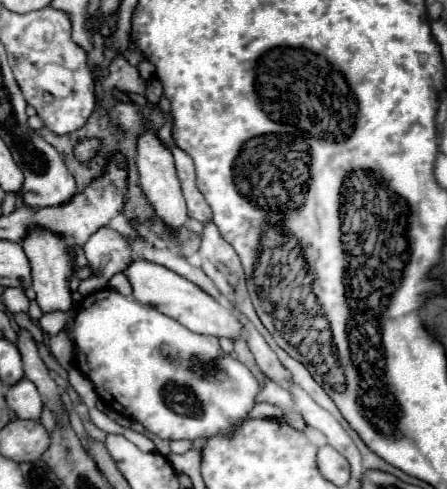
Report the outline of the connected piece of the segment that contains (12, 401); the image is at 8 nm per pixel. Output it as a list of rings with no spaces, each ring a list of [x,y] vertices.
[[[19,379],[17,383],[9,385],[5,399],[17,417],[39,419],[43,403],[41,403],[41,395],[39,395],[37,387],[29,379]]]

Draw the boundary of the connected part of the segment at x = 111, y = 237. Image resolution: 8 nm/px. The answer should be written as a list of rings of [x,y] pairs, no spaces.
[[[101,227],[97,233],[93,233],[83,245],[83,251],[89,261],[91,275],[87,279],[81,279],[81,295],[105,289],[109,285],[109,279],[115,273],[121,273],[133,261],[129,243],[121,233],[113,231],[111,227]]]

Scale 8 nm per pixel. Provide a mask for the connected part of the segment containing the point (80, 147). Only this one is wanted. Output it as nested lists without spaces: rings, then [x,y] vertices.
[[[85,137],[85,139],[79,139],[79,141],[75,143],[73,153],[75,153],[75,159],[77,159],[79,163],[87,165],[87,163],[99,153],[99,149],[101,149],[101,139]]]

